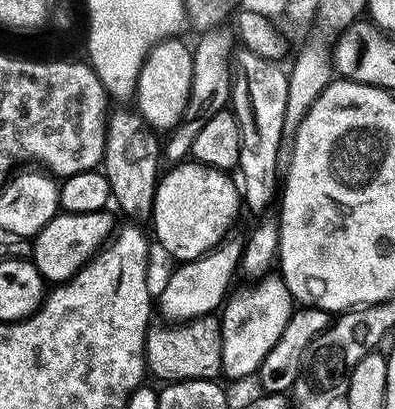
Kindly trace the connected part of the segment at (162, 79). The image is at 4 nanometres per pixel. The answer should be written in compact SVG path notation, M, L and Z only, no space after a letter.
M183 39L163 41L145 59L137 94L137 112L160 134L167 135L179 127L193 91L194 52Z

